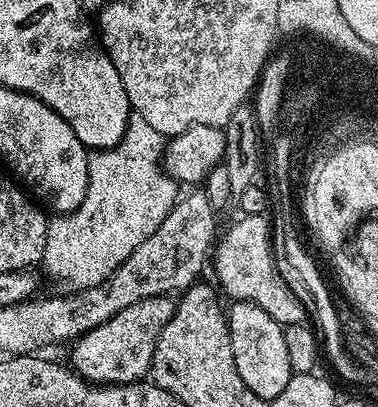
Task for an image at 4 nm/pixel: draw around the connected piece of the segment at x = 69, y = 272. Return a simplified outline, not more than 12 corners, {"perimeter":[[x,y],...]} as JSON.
{"perimeter":[[131,117],[89,155],[88,192],[49,219],[41,269],[99,286],[180,197],[167,139]]}

